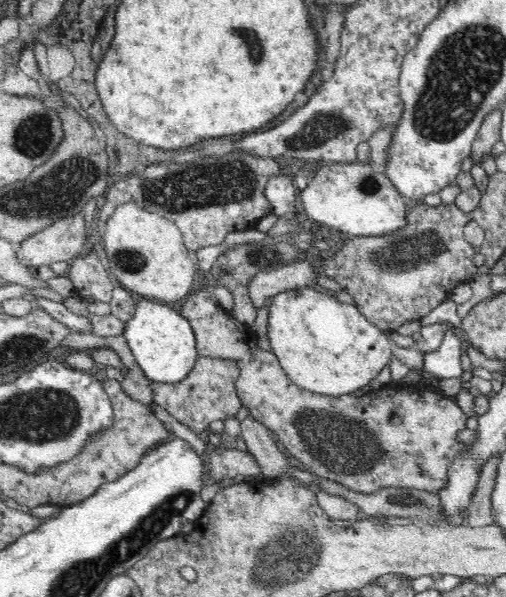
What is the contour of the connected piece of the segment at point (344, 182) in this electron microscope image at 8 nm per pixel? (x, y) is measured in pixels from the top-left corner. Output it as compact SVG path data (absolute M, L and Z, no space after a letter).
M322 165L310 189L302 195L304 209L312 221L326 223L334 231L352 237L384 237L404 231L410 225L408 207L394 183L372 165Z

